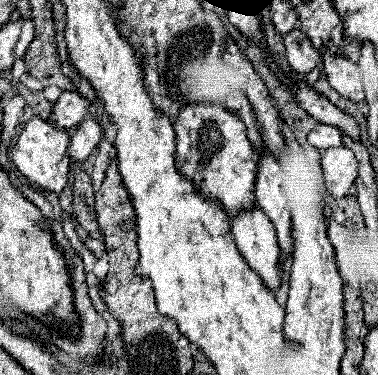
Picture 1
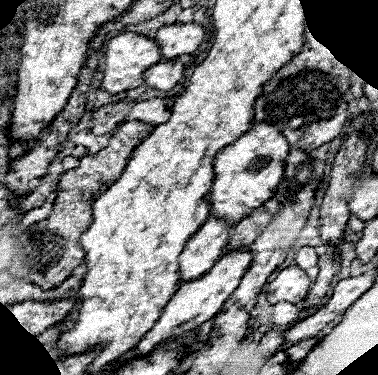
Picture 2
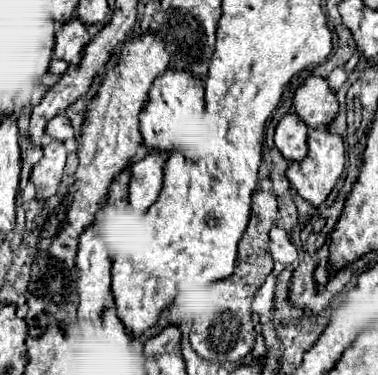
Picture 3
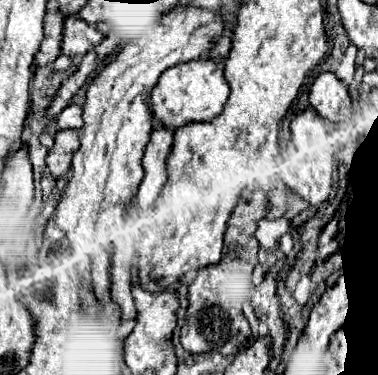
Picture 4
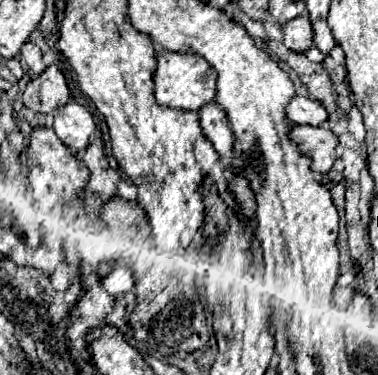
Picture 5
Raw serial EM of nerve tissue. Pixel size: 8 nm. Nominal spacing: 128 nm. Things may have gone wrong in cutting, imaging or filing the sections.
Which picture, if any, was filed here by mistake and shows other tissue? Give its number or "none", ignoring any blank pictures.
none

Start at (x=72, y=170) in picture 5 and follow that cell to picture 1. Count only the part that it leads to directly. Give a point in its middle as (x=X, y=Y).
(x=41, y=154)

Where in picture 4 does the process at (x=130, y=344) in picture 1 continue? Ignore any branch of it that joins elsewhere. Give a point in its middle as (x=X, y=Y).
(x=217, y=322)

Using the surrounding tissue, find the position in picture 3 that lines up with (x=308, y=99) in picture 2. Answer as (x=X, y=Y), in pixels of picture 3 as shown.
(x=179, y=39)

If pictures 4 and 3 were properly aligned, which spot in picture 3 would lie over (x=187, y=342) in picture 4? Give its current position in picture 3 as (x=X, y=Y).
(x=194, y=338)

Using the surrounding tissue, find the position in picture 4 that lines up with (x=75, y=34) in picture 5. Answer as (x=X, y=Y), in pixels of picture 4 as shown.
(x=303, y=32)

